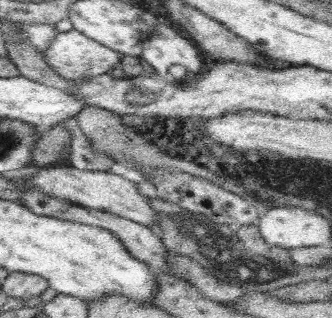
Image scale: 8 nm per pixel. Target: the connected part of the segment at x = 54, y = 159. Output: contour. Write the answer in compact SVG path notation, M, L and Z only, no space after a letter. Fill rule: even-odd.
M60 124L44 129L35 150L32 151L32 165L35 167L57 165L60 152L71 149L72 140L69 130Z

